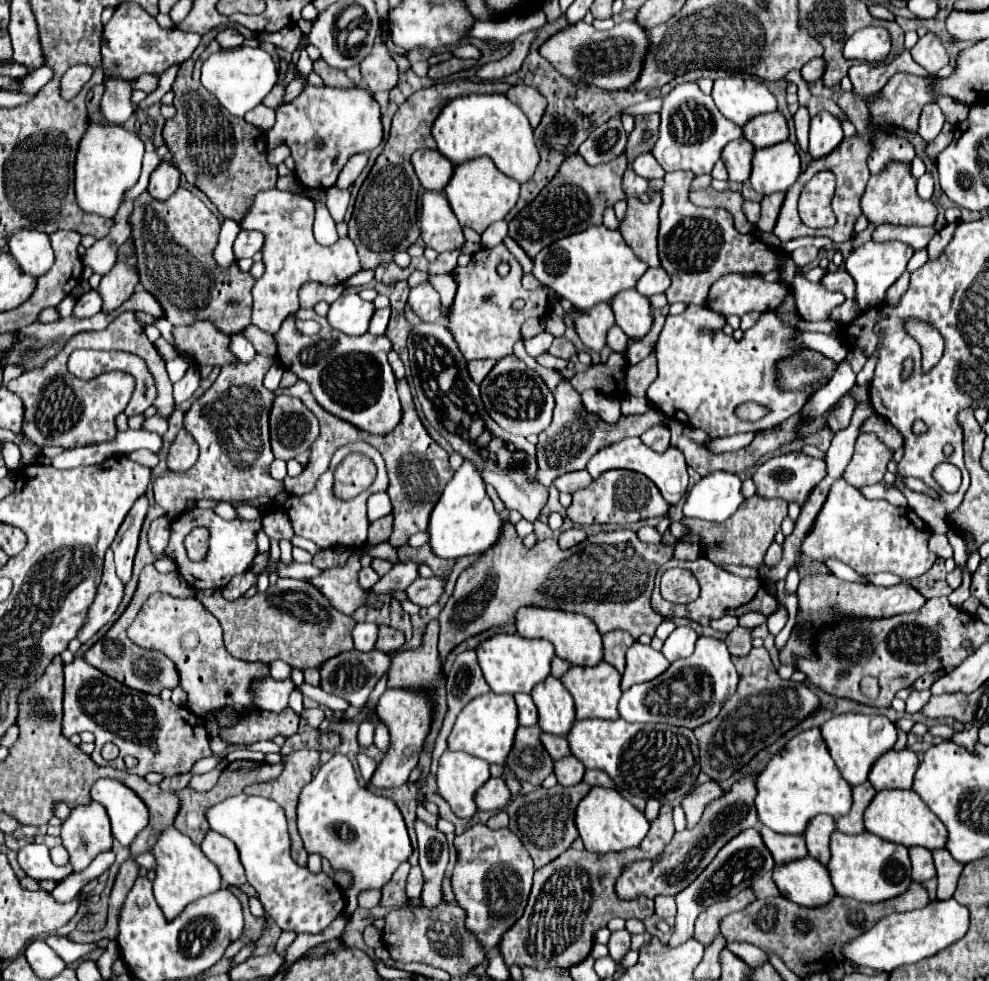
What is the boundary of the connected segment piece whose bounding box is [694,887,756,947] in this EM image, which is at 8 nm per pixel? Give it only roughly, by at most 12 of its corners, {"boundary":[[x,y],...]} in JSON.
{"boundary":[[754,889],[718,901],[696,919],[704,947],[718,937],[722,917],[756,901]]}

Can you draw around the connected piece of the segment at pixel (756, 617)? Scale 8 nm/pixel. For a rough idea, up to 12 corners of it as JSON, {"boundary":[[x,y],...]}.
{"boundary":[[746,613],[740,617],[740,625],[758,627],[766,621],[762,613]]}

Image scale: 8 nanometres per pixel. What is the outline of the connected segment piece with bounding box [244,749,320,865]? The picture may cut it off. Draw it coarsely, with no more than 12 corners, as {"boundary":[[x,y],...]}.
{"boundary":[[320,753],[284,759],[278,779],[250,785],[246,795],[276,801],[288,817],[292,857],[306,865],[296,827],[298,795],[312,781]]}

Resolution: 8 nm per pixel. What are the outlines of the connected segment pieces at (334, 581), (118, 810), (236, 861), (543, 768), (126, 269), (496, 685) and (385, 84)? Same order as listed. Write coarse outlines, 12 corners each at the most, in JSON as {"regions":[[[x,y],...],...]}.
{"regions":[[[355,549],[344,567],[310,579],[346,615],[366,605],[358,585],[360,556]],[[118,779],[90,791],[128,847],[148,825],[144,801]],[[208,831],[200,849],[224,883],[246,883],[238,849],[228,837]],[[538,725],[518,727],[506,763],[520,781],[542,785],[554,771]],[[134,247],[118,249],[118,263],[102,277],[104,313],[132,297],[138,283]],[[520,635],[478,645],[494,693],[532,693],[554,645]],[[378,33],[372,53],[360,63],[370,93],[398,85],[398,67]]]}

